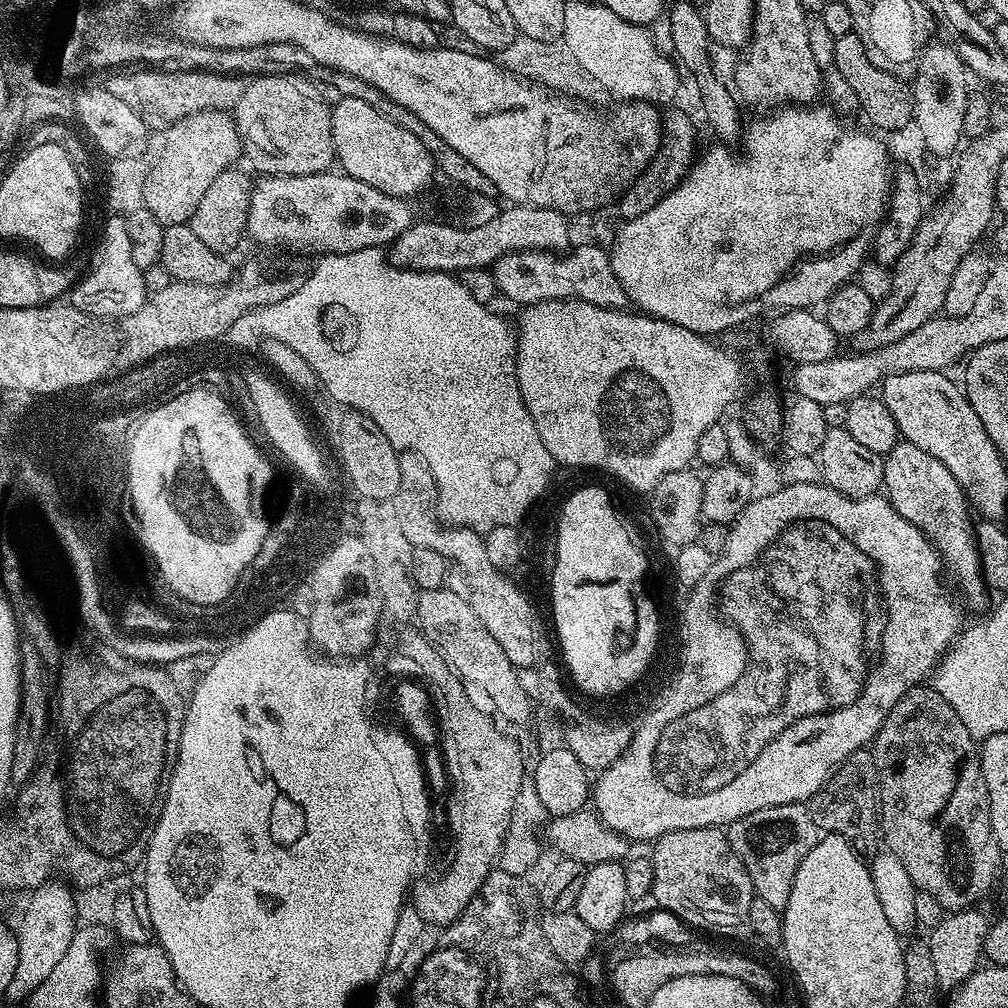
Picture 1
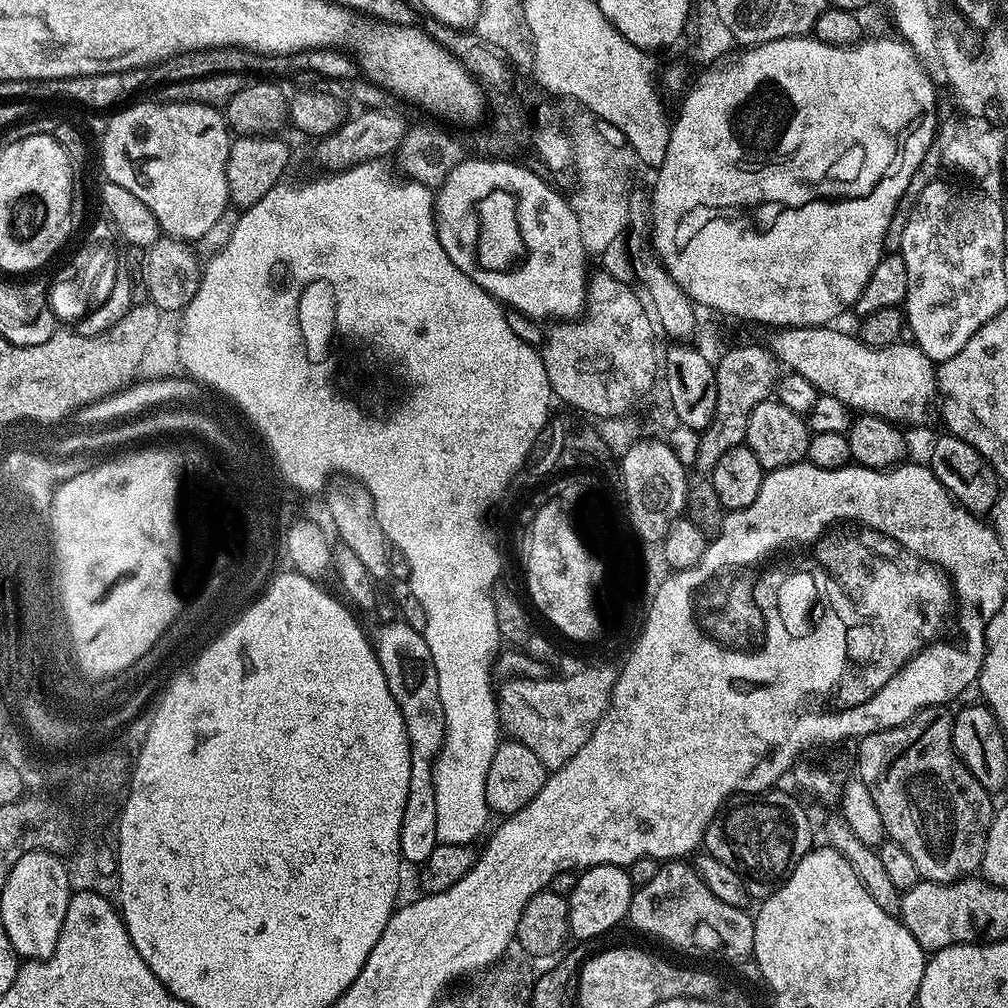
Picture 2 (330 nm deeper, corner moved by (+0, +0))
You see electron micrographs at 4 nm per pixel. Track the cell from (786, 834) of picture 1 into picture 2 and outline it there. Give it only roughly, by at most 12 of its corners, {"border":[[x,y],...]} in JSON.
{"border":[[794,797],[725,800],[702,841],[760,902],[814,844]]}

